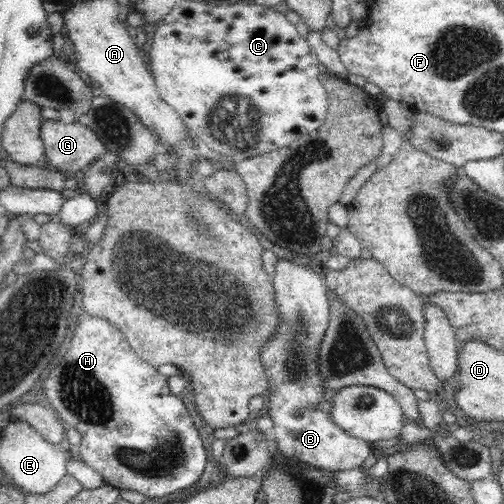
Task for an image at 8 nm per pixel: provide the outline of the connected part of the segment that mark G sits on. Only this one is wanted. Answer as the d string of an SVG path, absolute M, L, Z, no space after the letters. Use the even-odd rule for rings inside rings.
M43 119L41 139L47 167L64 173L86 170L107 152L96 134L78 122Z

